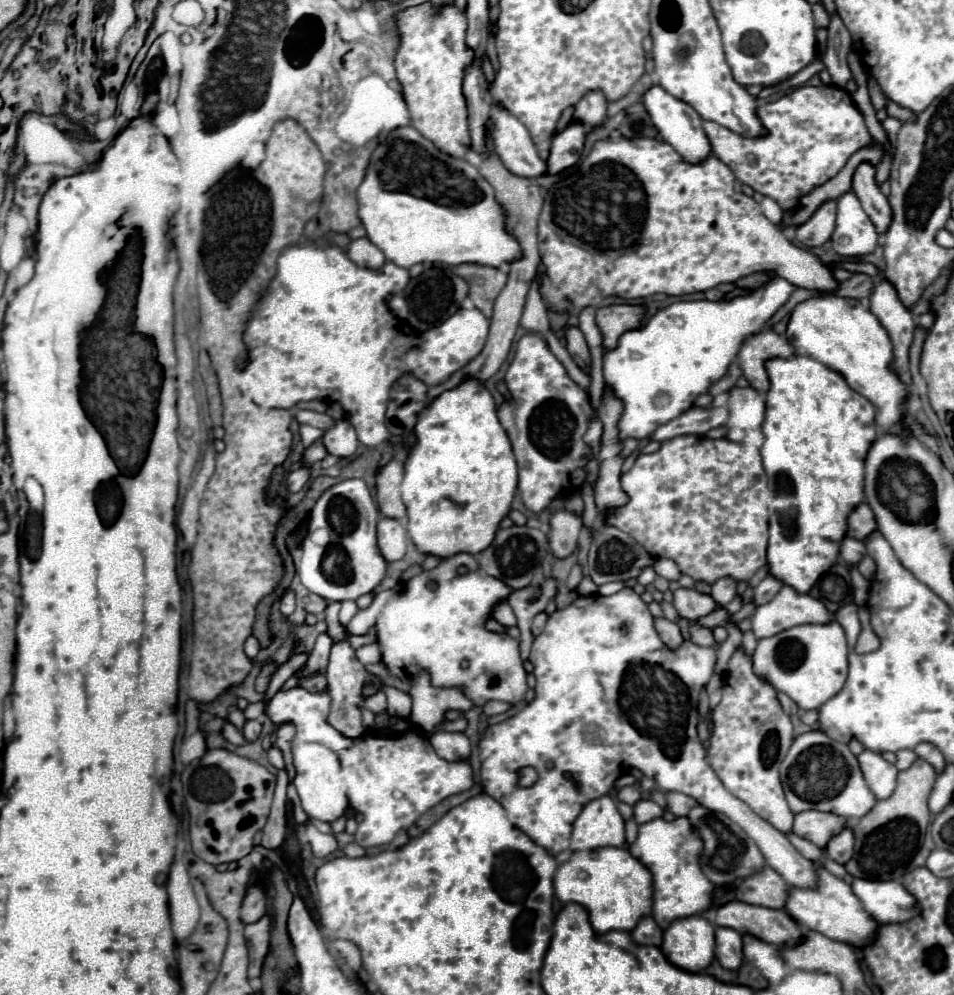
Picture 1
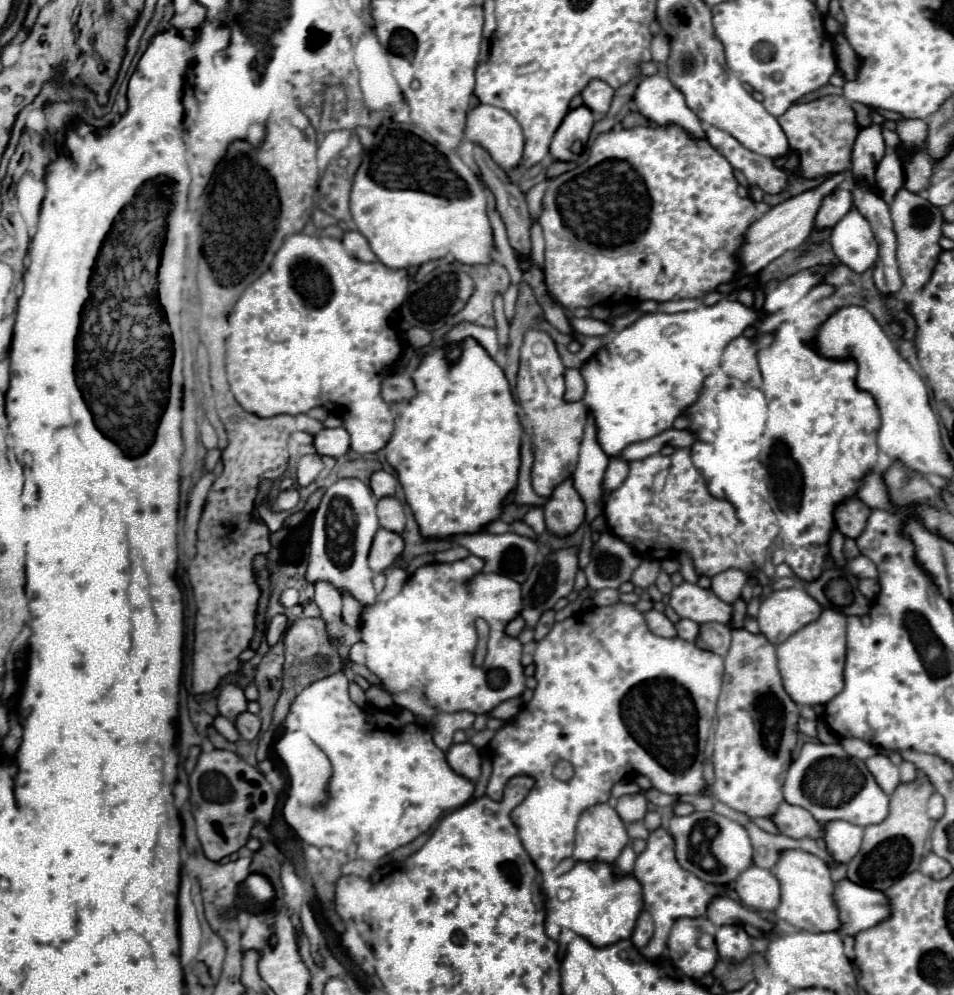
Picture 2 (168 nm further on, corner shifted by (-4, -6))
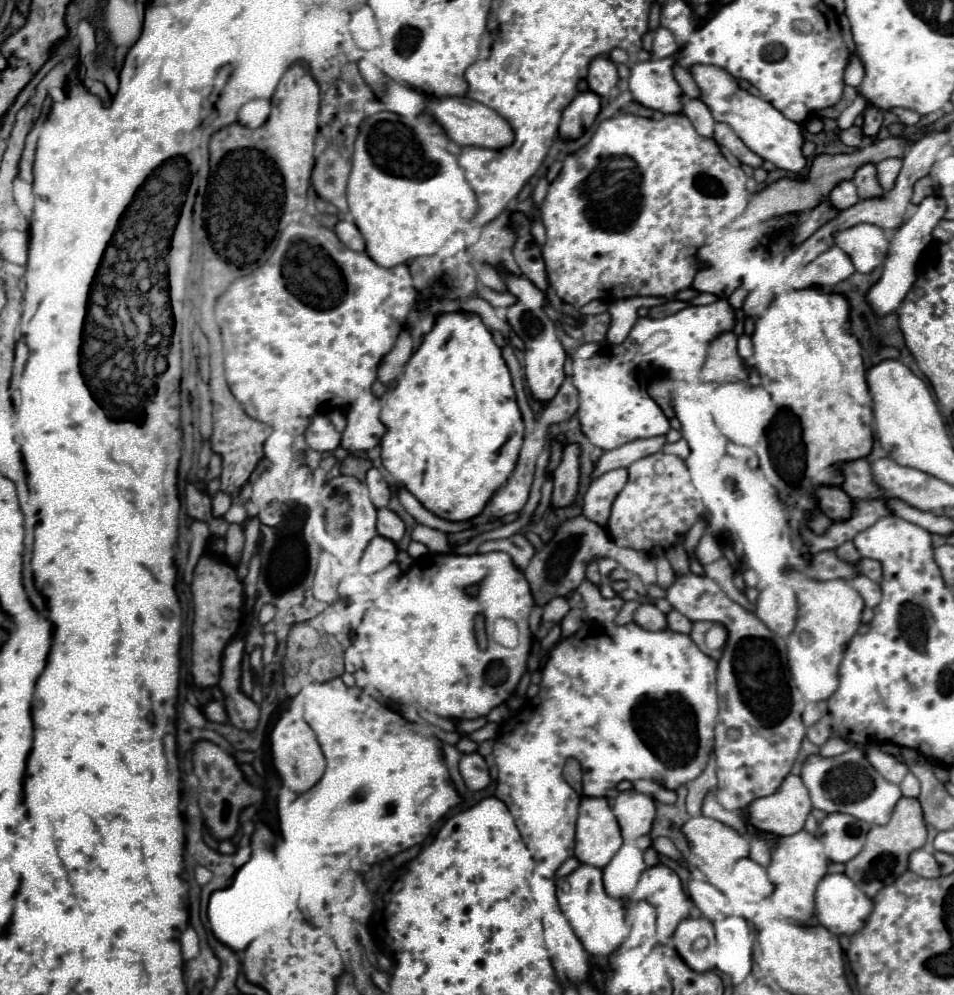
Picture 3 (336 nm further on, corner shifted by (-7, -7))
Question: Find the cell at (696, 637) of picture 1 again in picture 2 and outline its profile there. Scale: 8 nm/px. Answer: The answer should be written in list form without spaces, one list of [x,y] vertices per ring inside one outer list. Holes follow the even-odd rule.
[[[680,620],[680,622],[676,624],[676,630],[678,630],[678,636],[680,636],[682,640],[688,640],[688,642],[696,642],[700,626],[698,626],[696,622],[692,622],[692,620]]]

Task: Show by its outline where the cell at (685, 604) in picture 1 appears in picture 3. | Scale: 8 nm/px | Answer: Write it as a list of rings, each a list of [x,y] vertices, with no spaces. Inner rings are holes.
[[[687,573],[677,577],[667,589],[667,601],[691,621],[719,621],[727,629],[727,643],[717,665],[717,801],[725,809],[737,811],[741,805],[749,805],[753,797],[765,797],[773,793],[777,785],[781,785],[795,763],[807,731],[801,721],[805,699],[791,683],[785,639],[767,629],[765,623],[755,617],[755,613],[731,601],[725,591],[707,575]]]

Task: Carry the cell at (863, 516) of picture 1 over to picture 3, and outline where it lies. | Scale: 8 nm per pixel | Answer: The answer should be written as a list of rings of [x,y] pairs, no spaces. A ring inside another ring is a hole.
[[[835,485],[817,487],[815,499],[817,499],[817,507],[833,521],[847,519],[851,513],[851,507],[853,507],[851,497],[841,487],[835,487]]]

